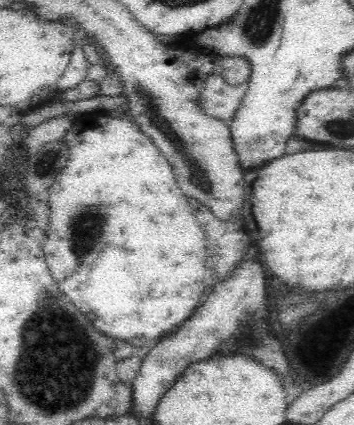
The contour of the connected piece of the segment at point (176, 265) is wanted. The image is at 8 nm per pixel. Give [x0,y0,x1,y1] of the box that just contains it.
[42,111,206,347]

